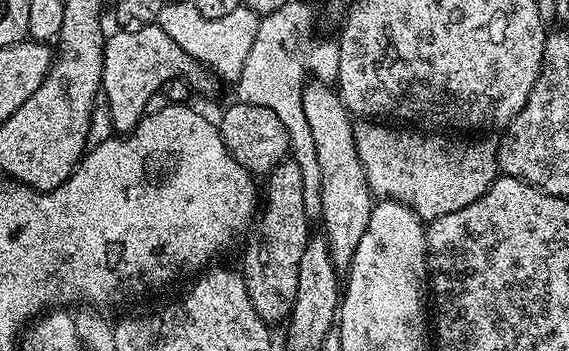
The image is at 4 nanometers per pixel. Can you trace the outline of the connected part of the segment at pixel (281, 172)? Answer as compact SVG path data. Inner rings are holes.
M287 159L265 178L264 204L260 209L260 216L253 226L252 234L254 238L250 241L250 246L246 249L246 254L242 257L240 272L244 283L248 287L248 299L252 299L252 307L256 307L256 315L268 323L274 321L285 322L289 318L290 312L294 309L296 299L296 287L300 283L300 259L304 255L304 247L312 236L312 222L306 217L304 211L304 175L302 168L293 159Z

